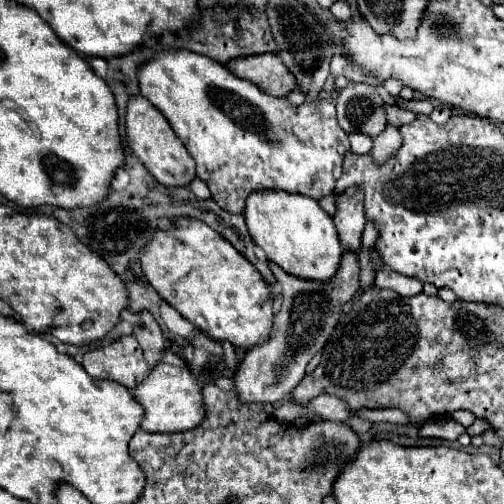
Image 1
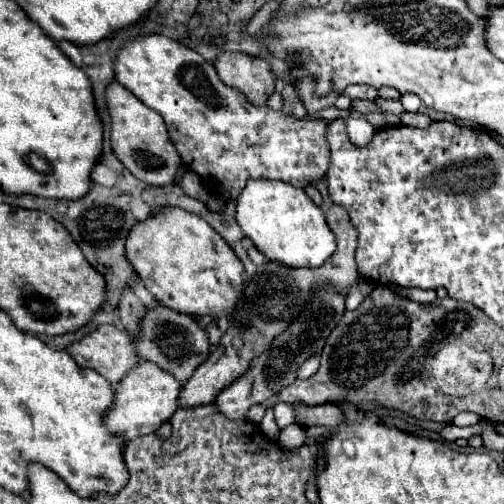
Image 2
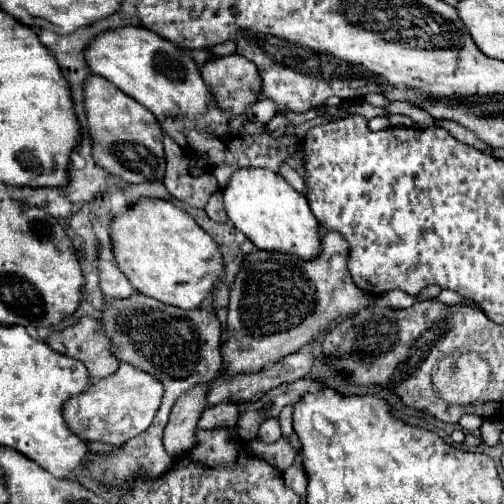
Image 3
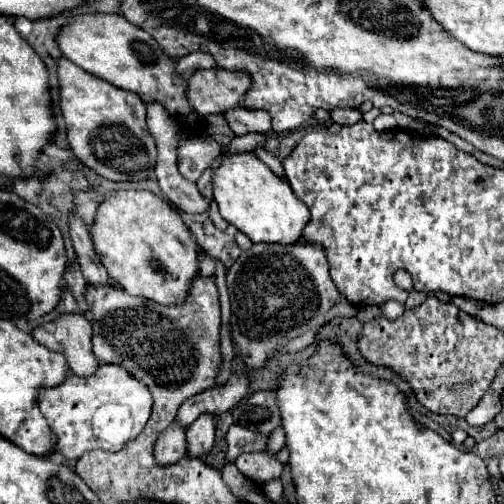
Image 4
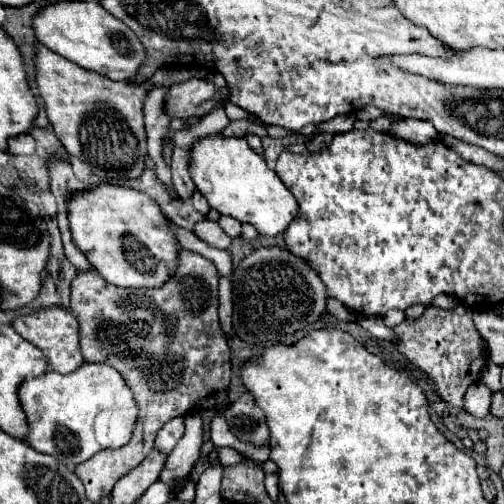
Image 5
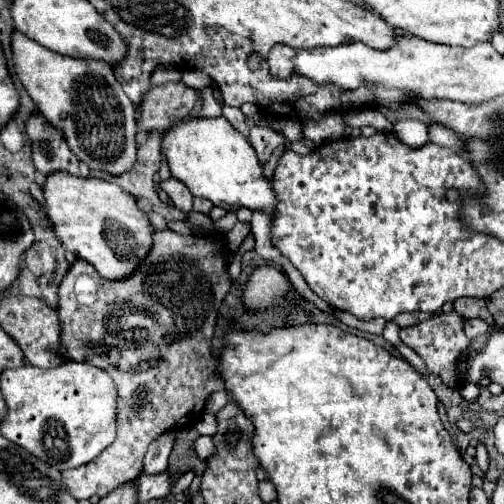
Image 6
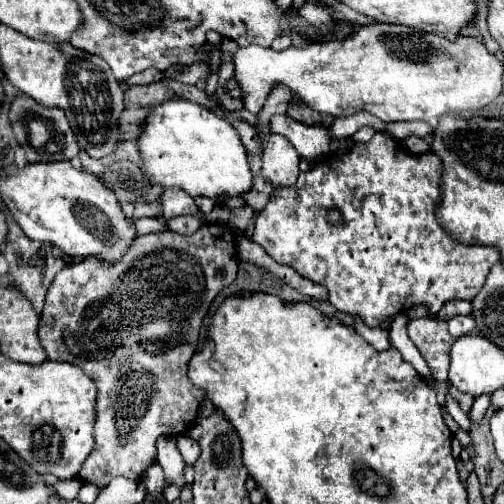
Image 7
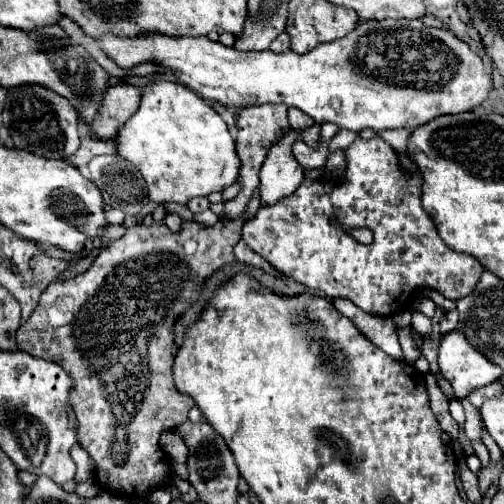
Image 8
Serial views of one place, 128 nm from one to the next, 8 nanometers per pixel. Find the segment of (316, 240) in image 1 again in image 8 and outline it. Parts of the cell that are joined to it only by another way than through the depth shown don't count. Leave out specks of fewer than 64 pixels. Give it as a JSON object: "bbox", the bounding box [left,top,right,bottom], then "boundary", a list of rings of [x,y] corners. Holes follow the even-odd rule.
{"bbox":[114,82,240,204],"boundary":[[[176,82],[146,84],[138,110],[118,128],[114,144],[118,156],[132,162],[144,176],[152,202],[186,204],[190,198],[220,192],[238,178],[240,160],[228,126],[210,102]]]}

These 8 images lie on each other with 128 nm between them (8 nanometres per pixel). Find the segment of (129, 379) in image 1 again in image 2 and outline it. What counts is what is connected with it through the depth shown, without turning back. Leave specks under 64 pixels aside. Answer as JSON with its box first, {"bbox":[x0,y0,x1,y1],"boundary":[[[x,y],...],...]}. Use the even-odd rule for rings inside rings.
{"bbox":[66,324,138,384],"boundary":[[[102,324],[102,330],[96,328],[90,334],[86,334],[82,340],[68,344],[66,352],[76,360],[76,364],[80,364],[82,368],[96,370],[110,384],[116,384],[118,380],[122,380],[122,376],[138,364],[138,356],[132,346],[132,336],[128,336],[128,332],[124,332],[122,328],[112,326],[112,324]]]}

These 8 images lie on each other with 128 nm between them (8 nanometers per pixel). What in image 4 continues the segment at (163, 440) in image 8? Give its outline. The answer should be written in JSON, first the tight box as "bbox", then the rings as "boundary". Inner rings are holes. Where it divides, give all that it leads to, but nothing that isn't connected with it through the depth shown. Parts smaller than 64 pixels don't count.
{"bbox":[234,452,282,482],"boundary":[[[252,452],[252,454],[240,454],[234,462],[238,470],[258,482],[268,482],[272,478],[278,478],[282,474],[282,464],[276,460],[276,454],[266,452]]]}

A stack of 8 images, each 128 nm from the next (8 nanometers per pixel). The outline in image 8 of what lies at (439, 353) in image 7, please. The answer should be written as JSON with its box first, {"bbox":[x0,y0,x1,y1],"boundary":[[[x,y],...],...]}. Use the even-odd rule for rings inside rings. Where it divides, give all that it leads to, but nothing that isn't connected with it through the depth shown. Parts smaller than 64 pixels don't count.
{"bbox":[412,310,432,336],"boundary":[[[412,310],[412,328],[414,328],[418,334],[426,336],[426,334],[432,332],[432,322],[430,322],[430,318],[424,316],[420,310]]]}

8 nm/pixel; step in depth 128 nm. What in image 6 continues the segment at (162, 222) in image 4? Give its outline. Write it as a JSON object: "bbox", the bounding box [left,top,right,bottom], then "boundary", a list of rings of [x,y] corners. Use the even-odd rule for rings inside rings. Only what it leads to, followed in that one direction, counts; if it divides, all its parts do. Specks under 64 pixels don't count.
{"bbox":[38,172,152,280],"boundary":[[[52,172],[52,176],[44,176],[42,194],[44,202],[38,204],[38,212],[48,220],[50,230],[56,232],[66,250],[90,262],[102,278],[118,280],[130,276],[146,256],[152,244],[150,222],[136,206],[134,196],[120,186],[100,178],[76,178],[68,172]]]}

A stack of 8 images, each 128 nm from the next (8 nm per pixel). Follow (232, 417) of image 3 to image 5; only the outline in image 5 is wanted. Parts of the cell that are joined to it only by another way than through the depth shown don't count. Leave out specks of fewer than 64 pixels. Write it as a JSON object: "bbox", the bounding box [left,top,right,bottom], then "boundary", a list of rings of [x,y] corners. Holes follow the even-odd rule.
{"bbox":[160,412,202,486],"boundary":[[[198,412],[186,416],[186,432],[176,448],[170,452],[164,464],[164,472],[160,472],[160,482],[174,486],[182,478],[186,478],[200,456],[202,446],[202,420]]]}

